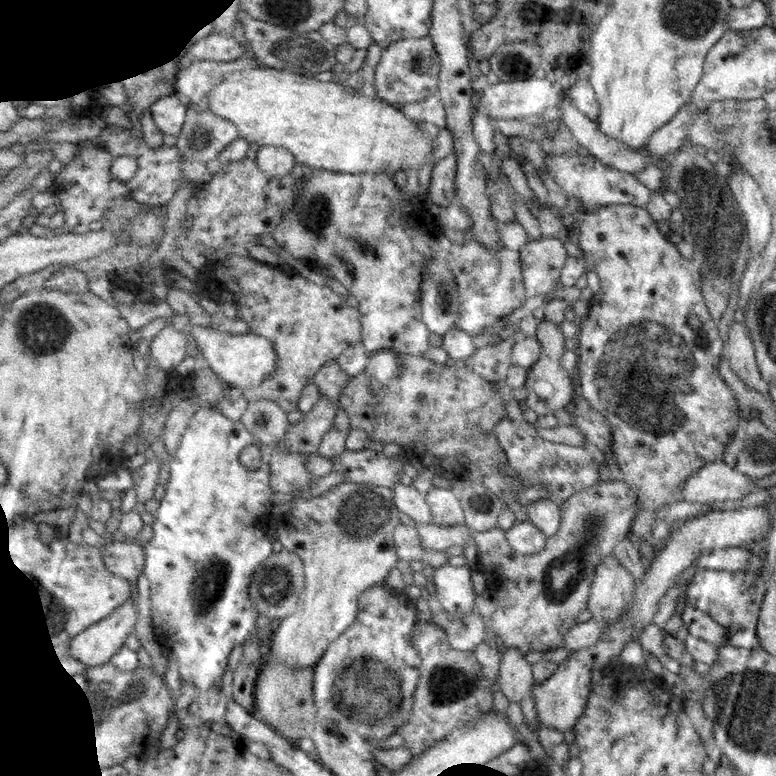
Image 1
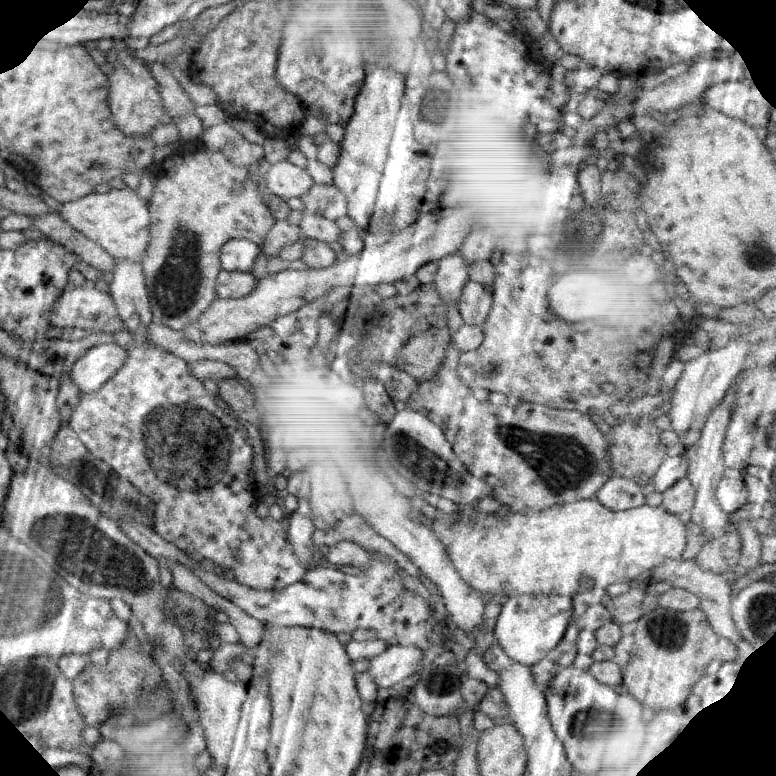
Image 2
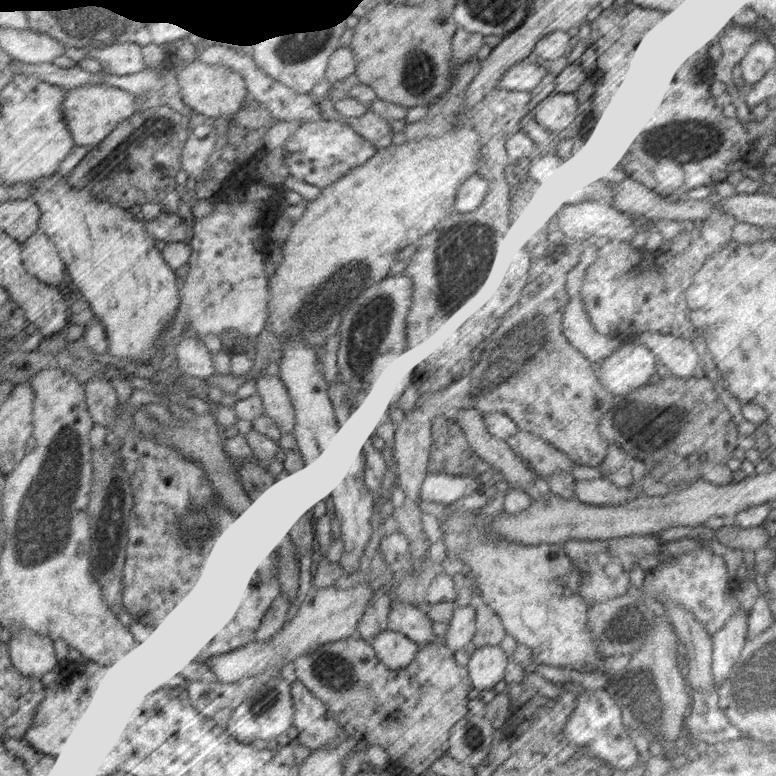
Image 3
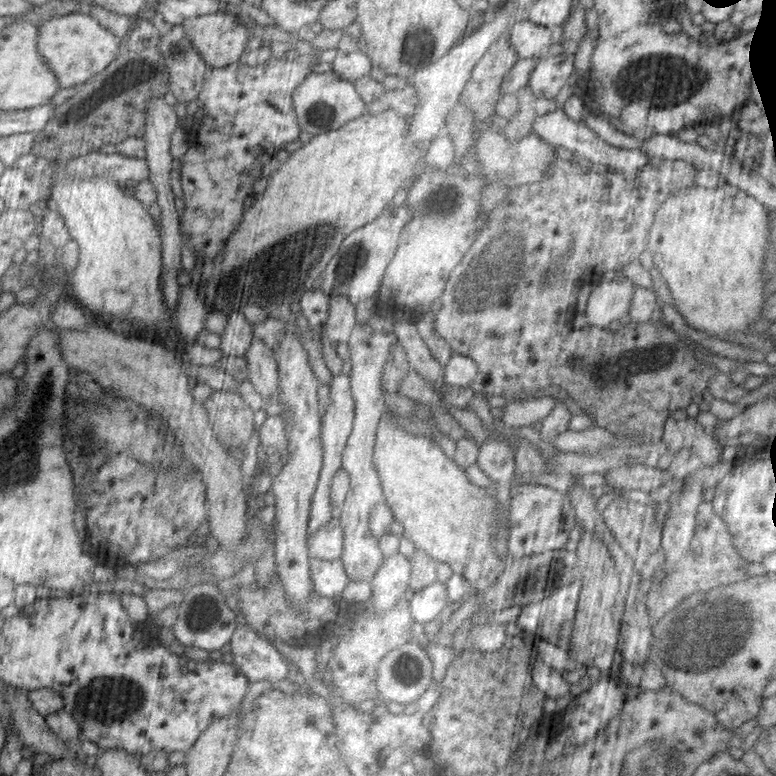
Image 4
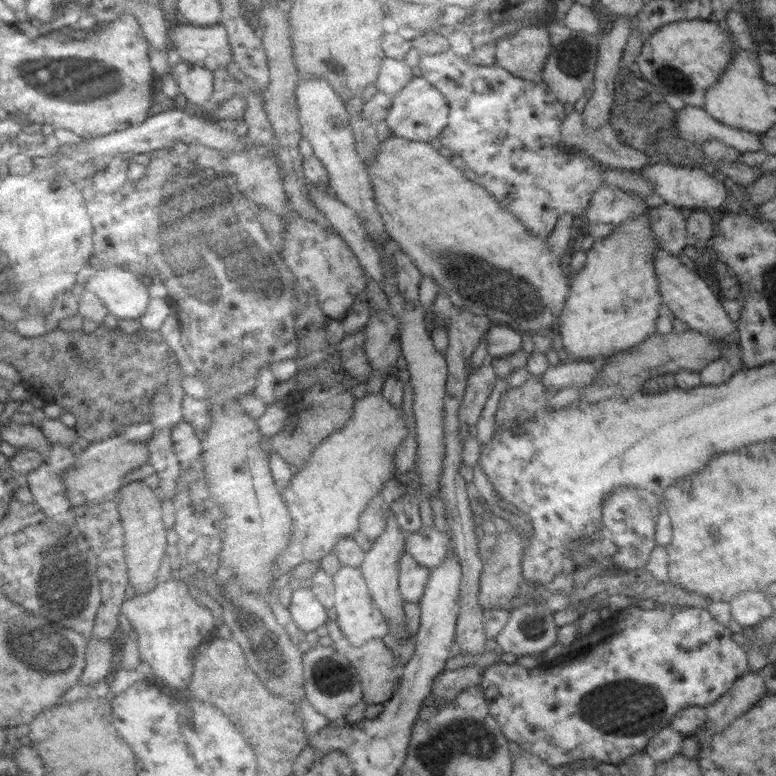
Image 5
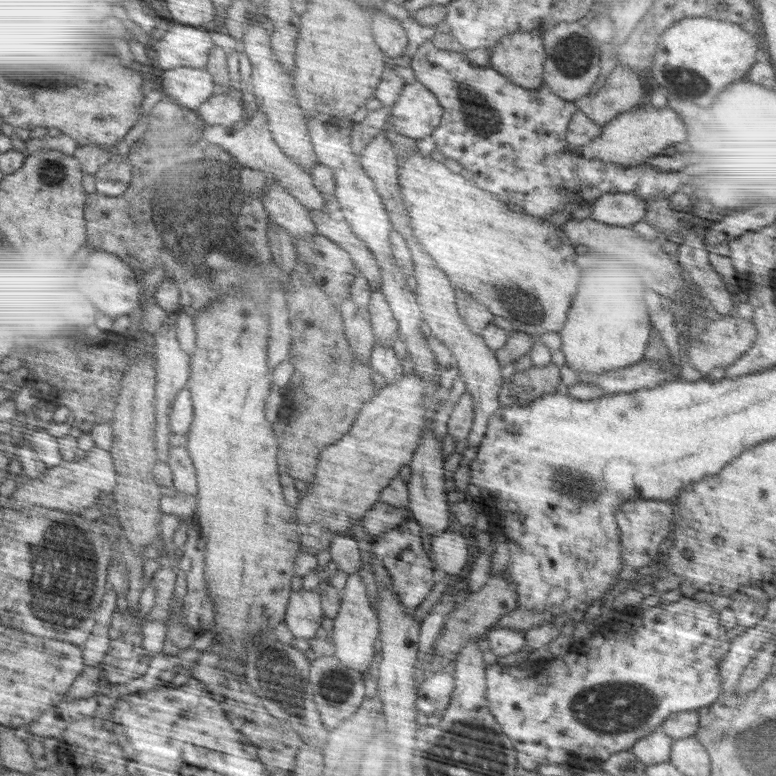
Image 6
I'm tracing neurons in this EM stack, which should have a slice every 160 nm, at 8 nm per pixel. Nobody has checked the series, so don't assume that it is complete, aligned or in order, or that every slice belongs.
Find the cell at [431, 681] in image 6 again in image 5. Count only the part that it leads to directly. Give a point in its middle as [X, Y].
[446, 686]

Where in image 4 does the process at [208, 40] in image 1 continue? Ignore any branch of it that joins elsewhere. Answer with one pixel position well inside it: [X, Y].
[530, 40]

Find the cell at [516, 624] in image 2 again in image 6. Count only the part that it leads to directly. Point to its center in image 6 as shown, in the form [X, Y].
[417, 114]

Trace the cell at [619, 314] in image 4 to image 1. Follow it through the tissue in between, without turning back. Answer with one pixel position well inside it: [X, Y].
[243, 361]

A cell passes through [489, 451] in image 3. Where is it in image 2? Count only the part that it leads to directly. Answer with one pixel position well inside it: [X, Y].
[452, 275]

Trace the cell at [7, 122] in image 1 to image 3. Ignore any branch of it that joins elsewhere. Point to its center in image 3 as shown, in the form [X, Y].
[758, 59]

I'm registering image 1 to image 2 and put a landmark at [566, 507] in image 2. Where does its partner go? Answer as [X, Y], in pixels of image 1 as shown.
[325, 169]

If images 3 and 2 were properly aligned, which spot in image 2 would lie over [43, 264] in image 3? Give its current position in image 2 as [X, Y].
[257, 742]

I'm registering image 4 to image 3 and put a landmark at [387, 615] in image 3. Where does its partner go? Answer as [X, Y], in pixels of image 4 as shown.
[324, 542]

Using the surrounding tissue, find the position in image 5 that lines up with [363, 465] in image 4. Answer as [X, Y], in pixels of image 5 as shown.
[379, 470]

